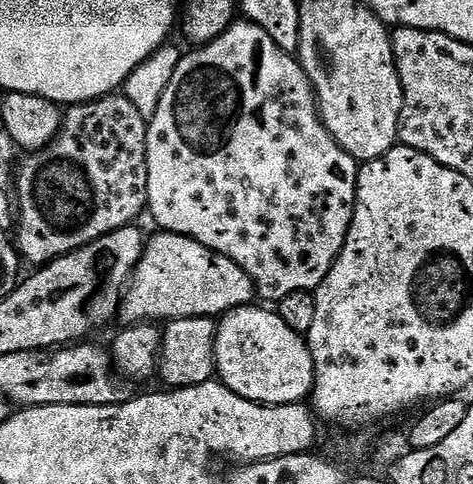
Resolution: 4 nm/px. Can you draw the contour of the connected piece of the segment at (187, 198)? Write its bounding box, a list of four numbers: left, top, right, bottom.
[147,20,360,304]

